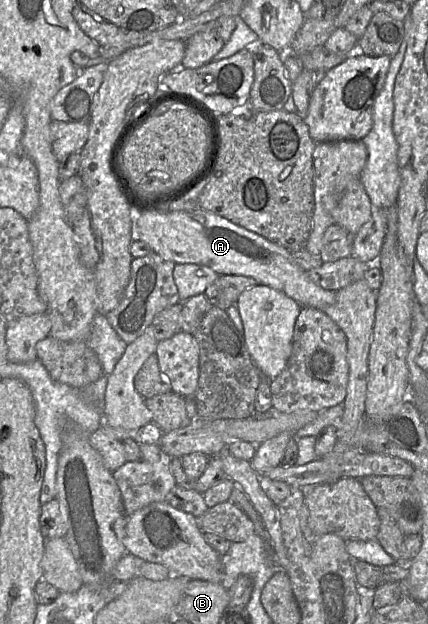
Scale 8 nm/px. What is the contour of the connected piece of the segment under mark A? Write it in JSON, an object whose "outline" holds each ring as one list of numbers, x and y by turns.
{"outline":[[204,209,193,211,137,213,130,210,132,240,149,245,160,257,174,263,192,263,211,268,217,275,242,275,258,284,281,291,299,303,323,311,336,299,336,291,314,283,293,259,292,252,228,219]]}

